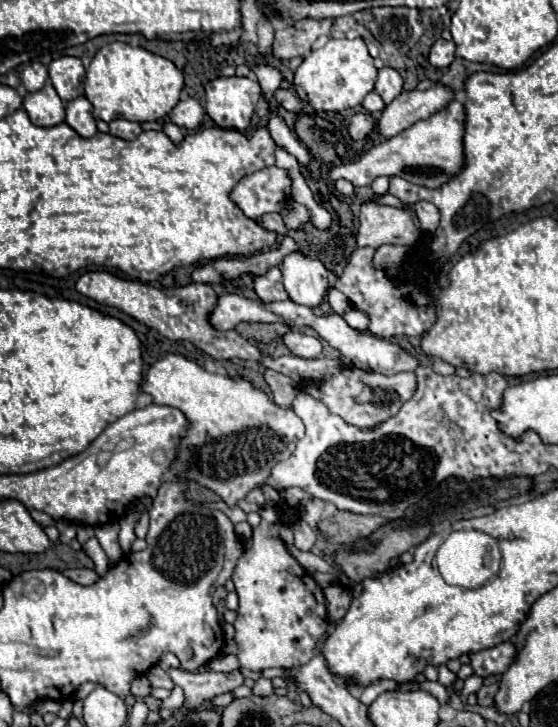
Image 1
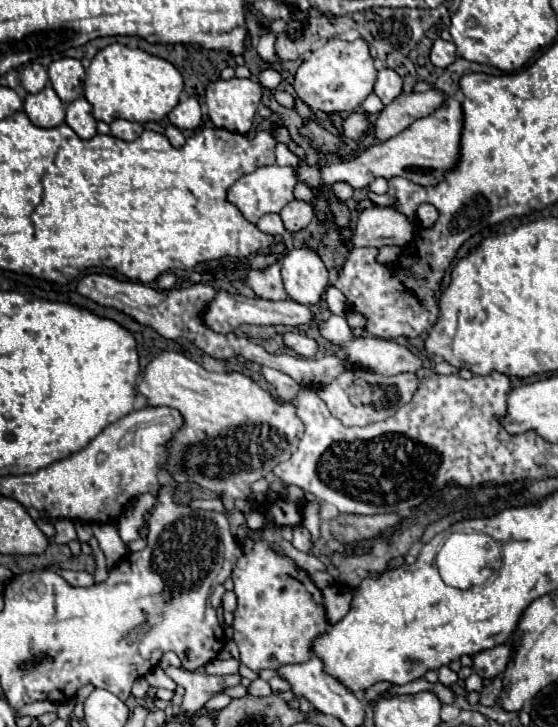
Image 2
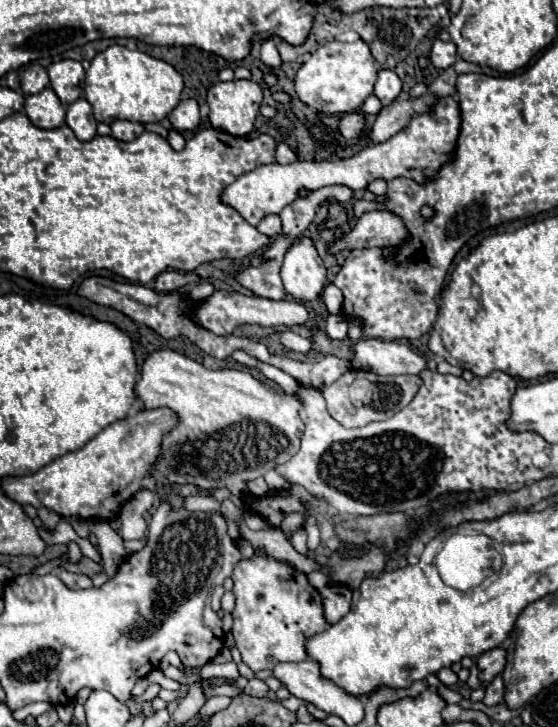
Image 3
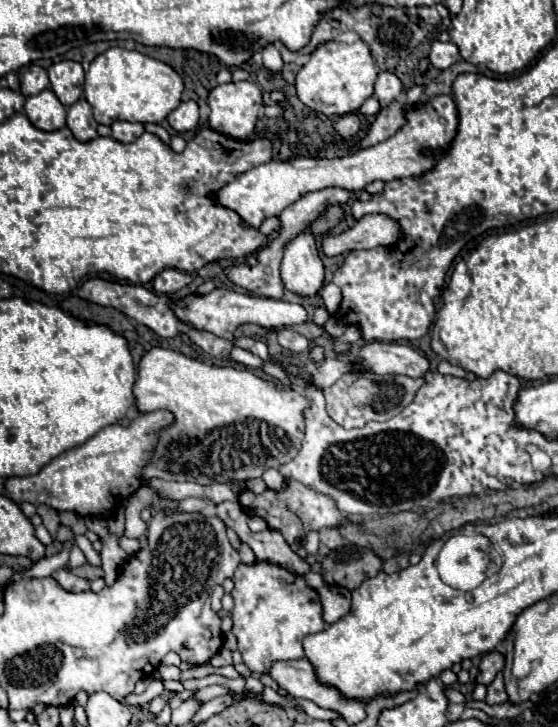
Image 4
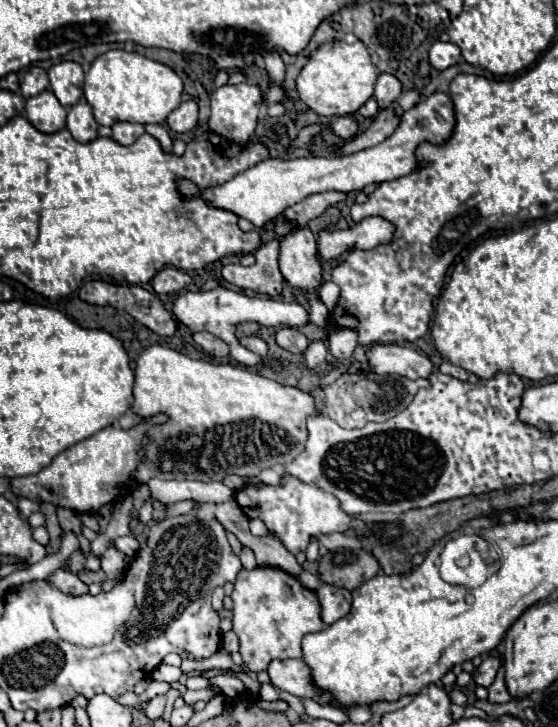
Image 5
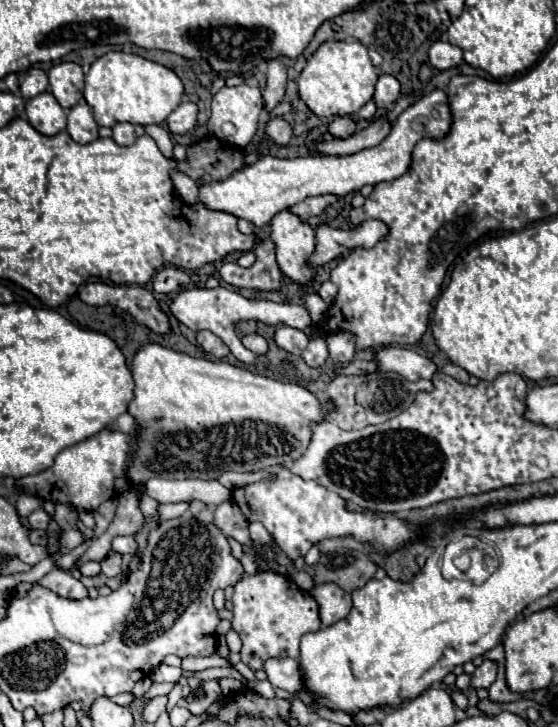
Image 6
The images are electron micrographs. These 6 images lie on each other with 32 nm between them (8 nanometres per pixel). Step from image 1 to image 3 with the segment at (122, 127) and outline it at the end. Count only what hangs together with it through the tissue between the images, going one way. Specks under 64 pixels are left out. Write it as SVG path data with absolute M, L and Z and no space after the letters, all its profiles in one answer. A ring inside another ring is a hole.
M116 120L110 124L110 128L112 136L122 142L132 142L144 132L144 126L140 122L128 122L128 120Z

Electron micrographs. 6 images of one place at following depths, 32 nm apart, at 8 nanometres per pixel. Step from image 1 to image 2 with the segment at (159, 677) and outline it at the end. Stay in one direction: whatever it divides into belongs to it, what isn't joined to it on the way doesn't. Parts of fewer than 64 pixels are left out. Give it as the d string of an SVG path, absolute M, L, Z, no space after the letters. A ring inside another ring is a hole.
M162 668L150 670L150 672L146 674L146 680L148 680L150 686L156 686L156 688L168 688L168 690L176 690L176 688L178 688L178 684L176 684L172 678L168 678Z

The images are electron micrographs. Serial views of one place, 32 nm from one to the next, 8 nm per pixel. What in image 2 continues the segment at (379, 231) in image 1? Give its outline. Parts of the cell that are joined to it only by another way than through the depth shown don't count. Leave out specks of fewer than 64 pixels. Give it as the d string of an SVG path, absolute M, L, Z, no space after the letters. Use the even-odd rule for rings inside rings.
M372 206L364 210L358 218L358 224L352 232L352 246L406 246L414 236L412 224L408 218L392 208Z

